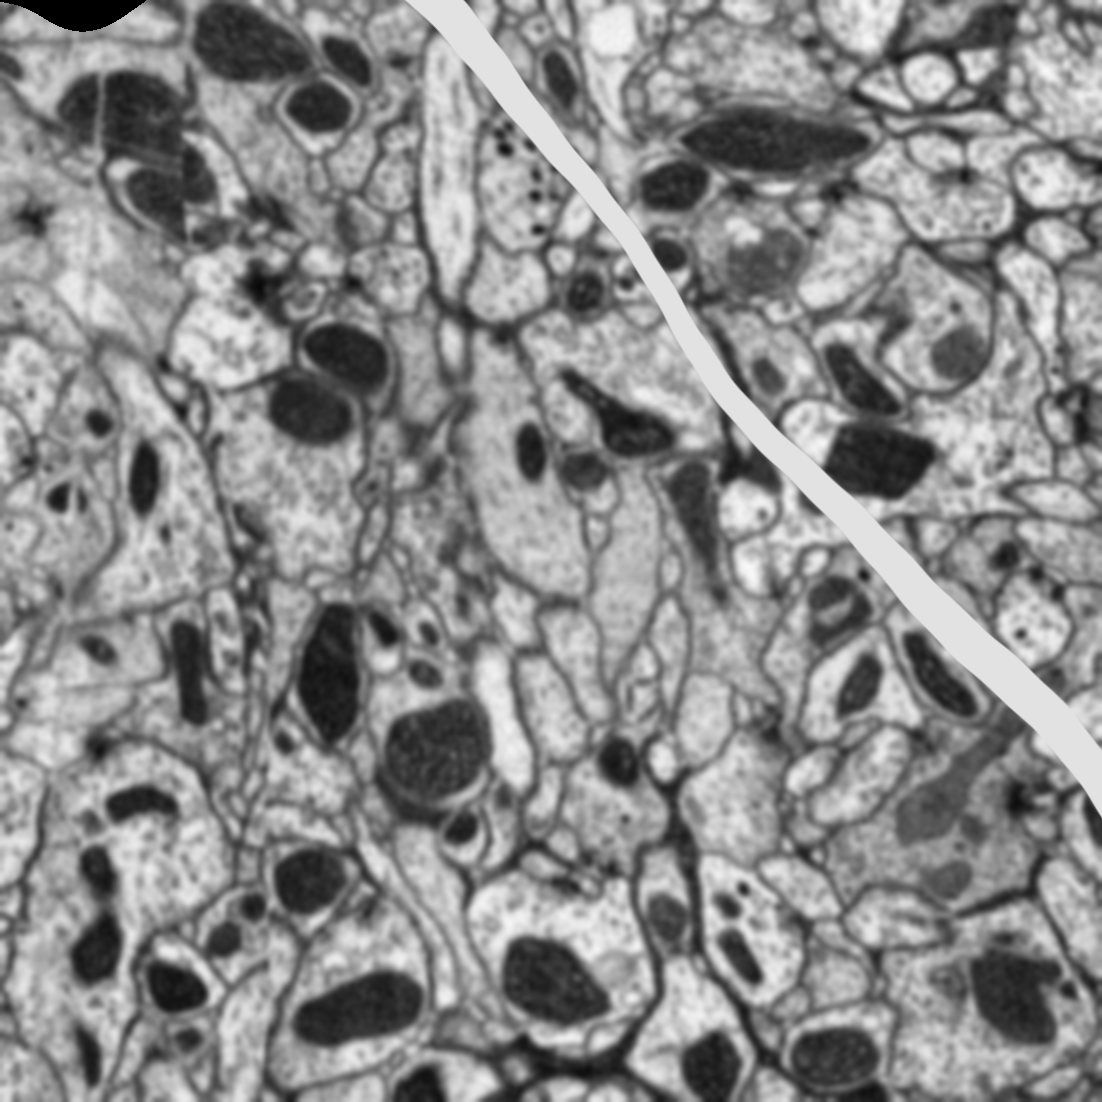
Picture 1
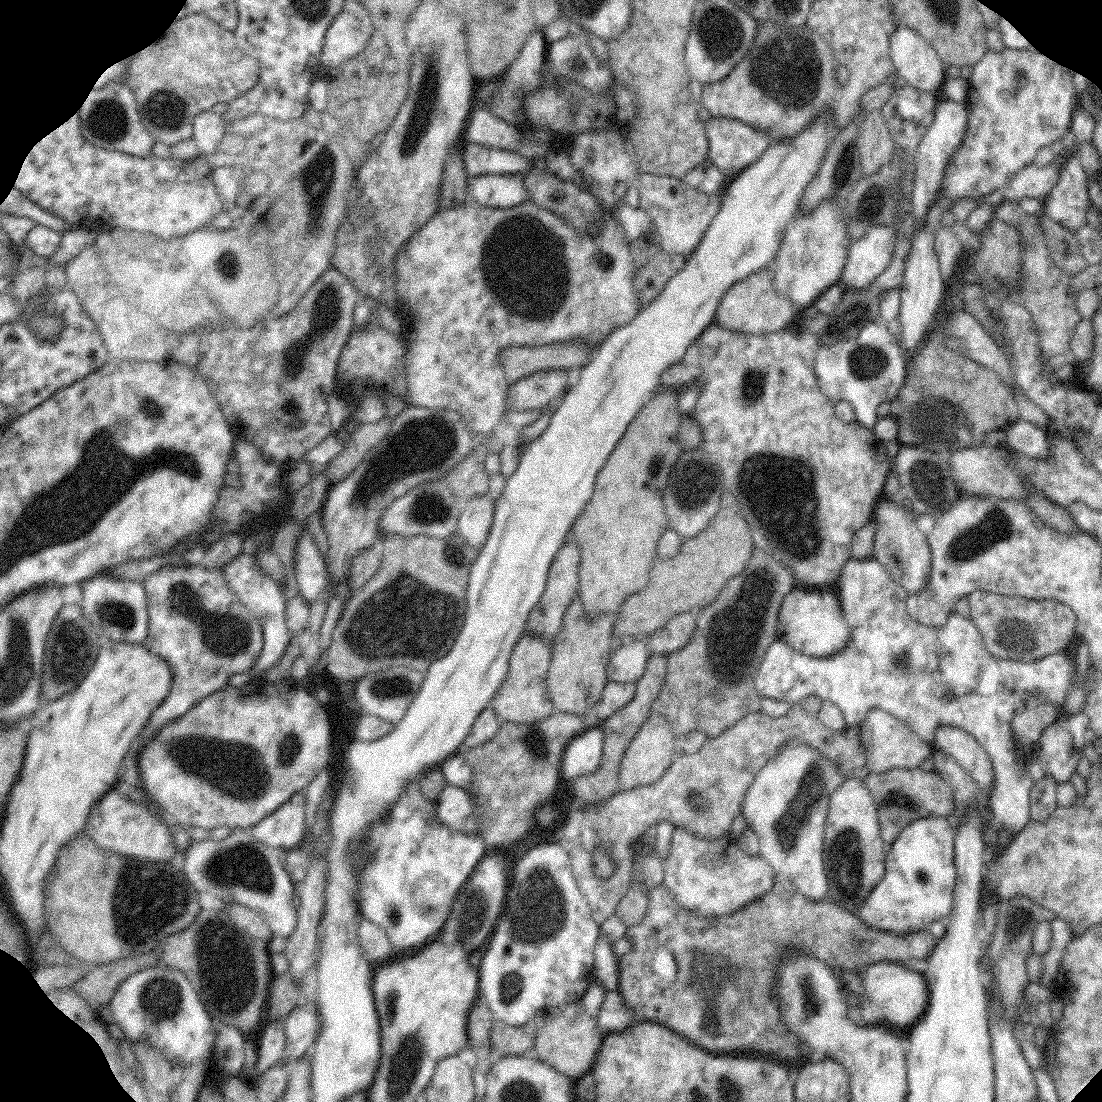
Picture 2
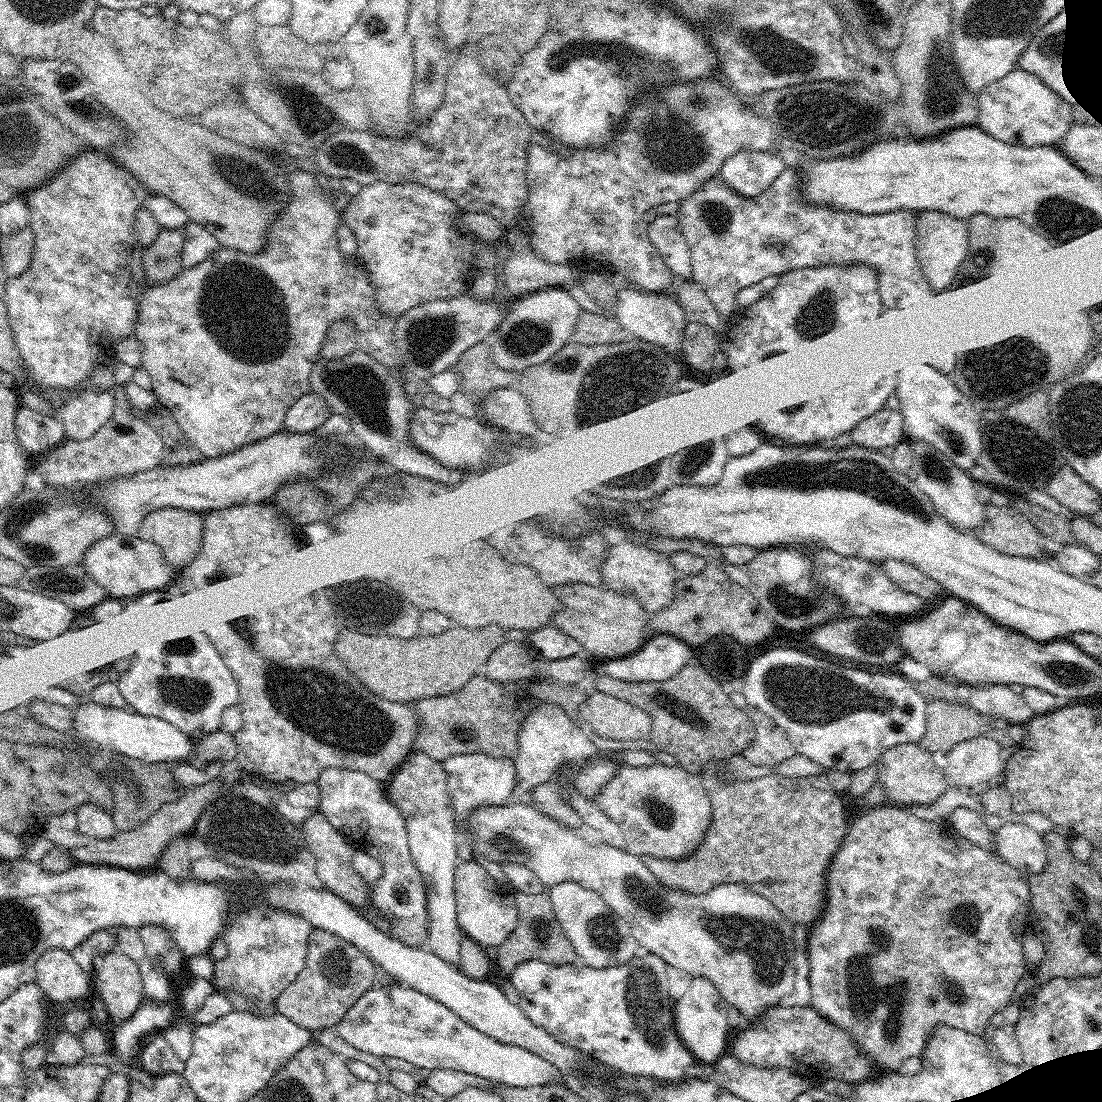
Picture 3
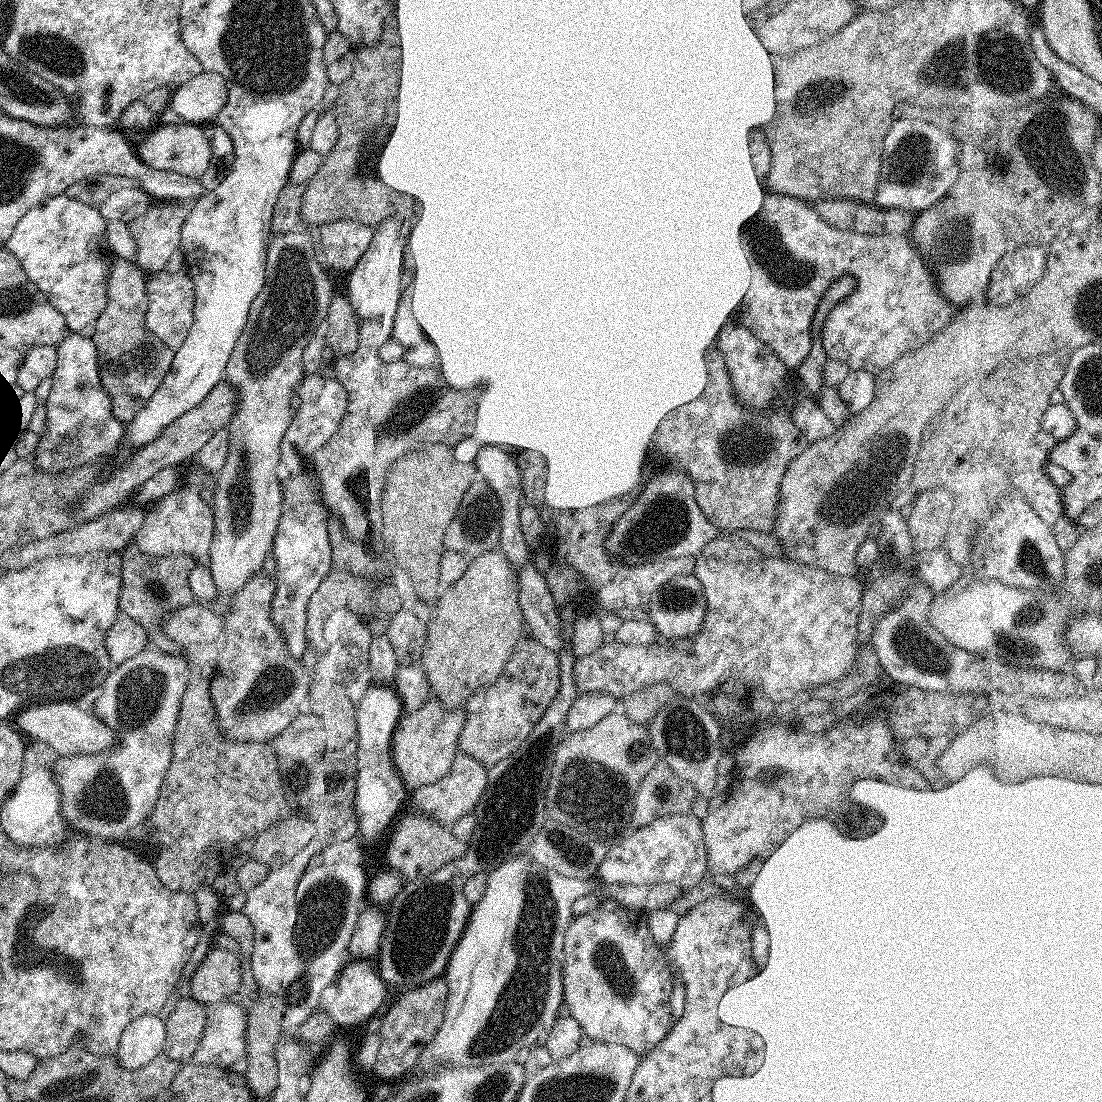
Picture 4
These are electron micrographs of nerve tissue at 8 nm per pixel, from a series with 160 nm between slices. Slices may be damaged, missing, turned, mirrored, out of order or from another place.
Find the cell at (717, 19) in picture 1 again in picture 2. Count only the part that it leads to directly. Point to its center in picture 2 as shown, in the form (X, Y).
(1049, 300)

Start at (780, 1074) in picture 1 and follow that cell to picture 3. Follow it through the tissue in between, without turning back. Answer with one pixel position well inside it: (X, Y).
(1001, 702)

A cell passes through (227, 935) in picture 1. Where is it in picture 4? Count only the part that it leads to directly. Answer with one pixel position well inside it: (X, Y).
(706, 1076)

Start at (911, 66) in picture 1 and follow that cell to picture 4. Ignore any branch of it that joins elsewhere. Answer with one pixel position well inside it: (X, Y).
(200, 100)

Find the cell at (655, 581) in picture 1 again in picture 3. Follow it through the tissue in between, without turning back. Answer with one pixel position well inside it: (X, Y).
(408, 672)

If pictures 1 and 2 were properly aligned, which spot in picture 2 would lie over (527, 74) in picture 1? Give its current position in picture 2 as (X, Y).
(876, 139)

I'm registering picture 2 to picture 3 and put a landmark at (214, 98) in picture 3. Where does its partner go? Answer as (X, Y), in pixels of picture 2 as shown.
(363, 143)

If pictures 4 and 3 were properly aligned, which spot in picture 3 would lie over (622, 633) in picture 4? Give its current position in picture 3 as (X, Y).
(457, 401)

